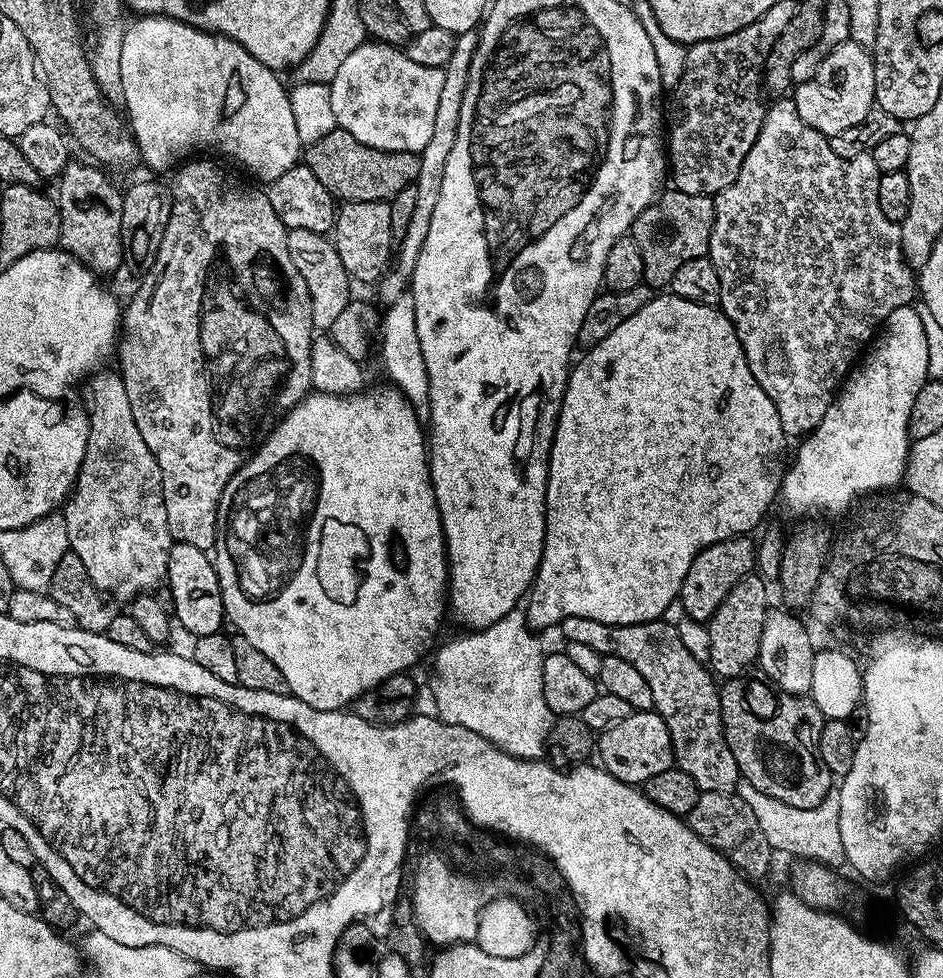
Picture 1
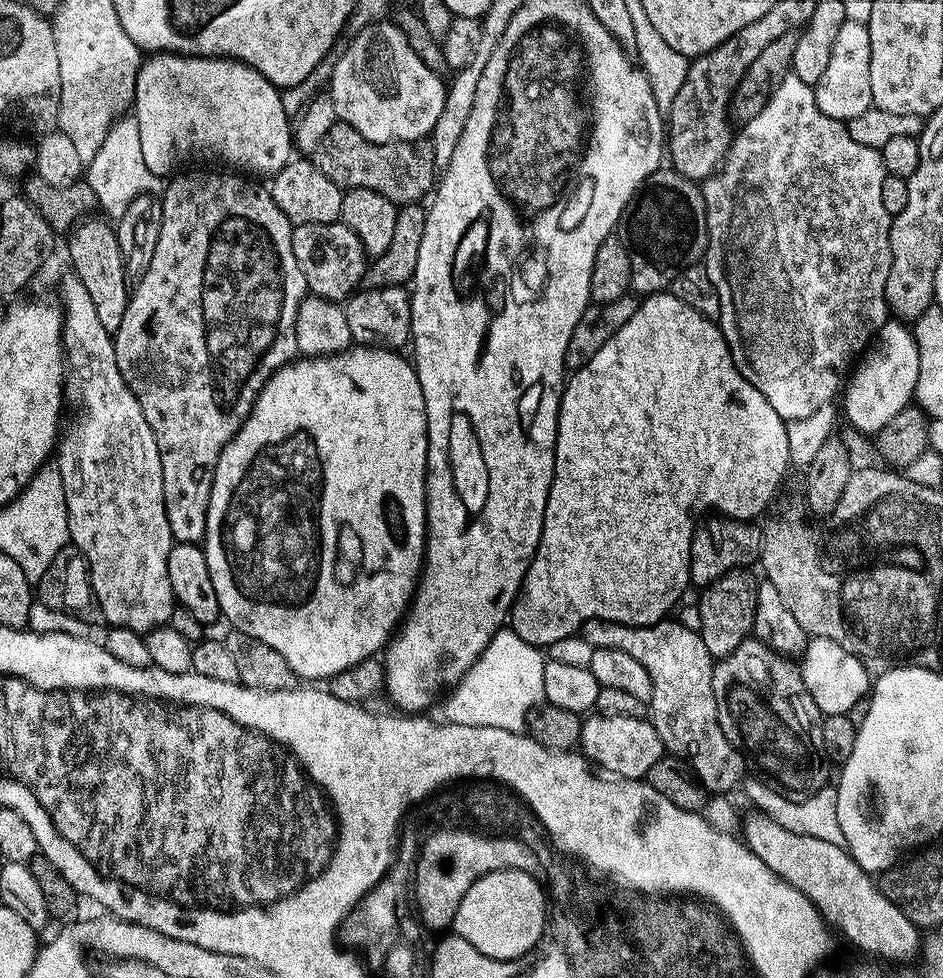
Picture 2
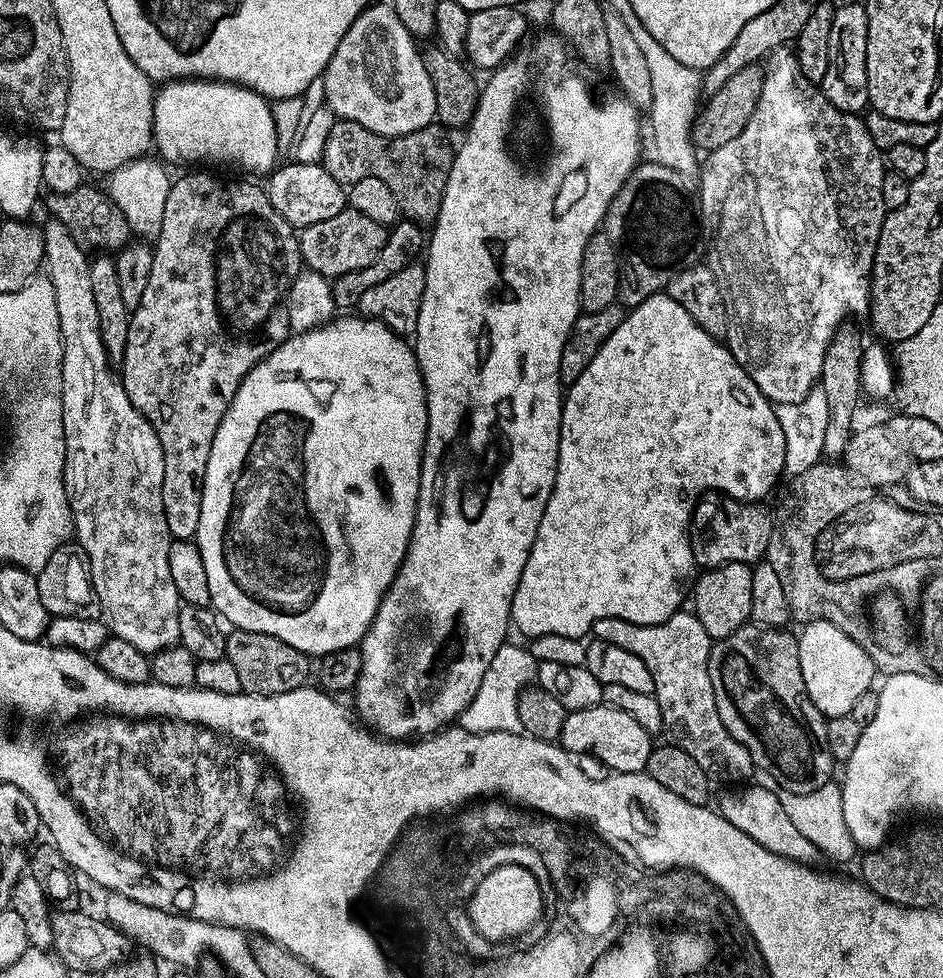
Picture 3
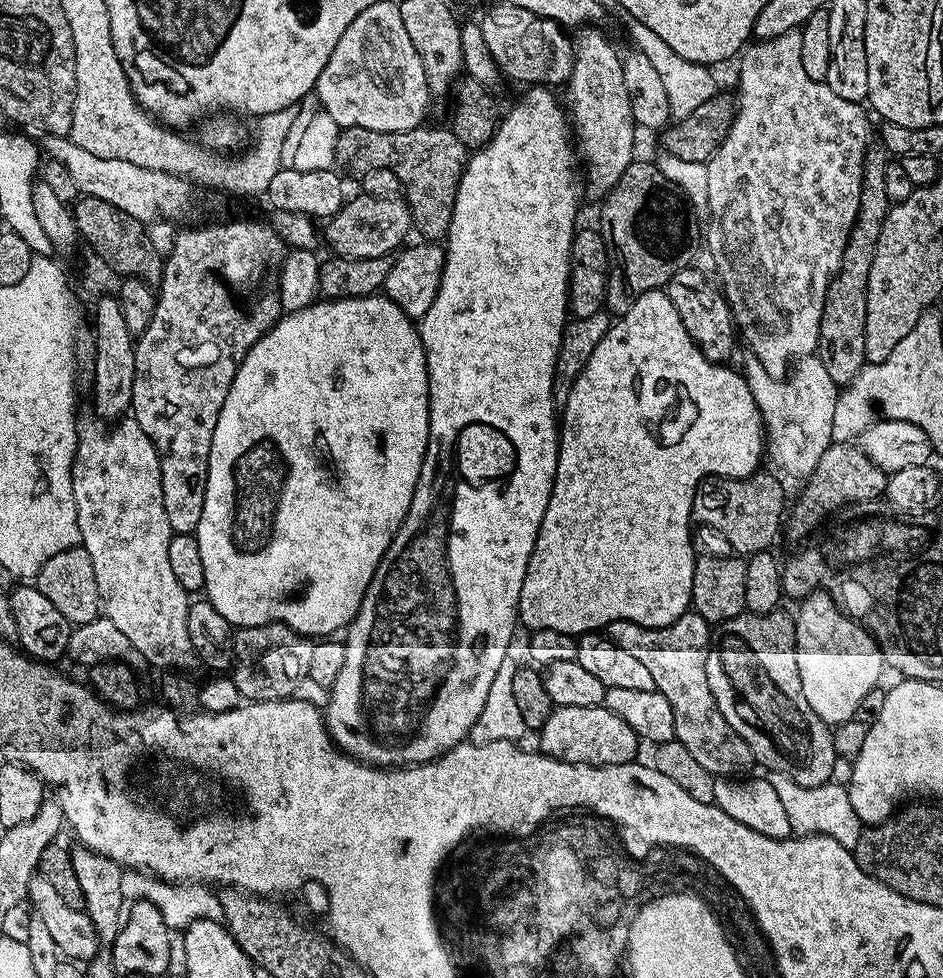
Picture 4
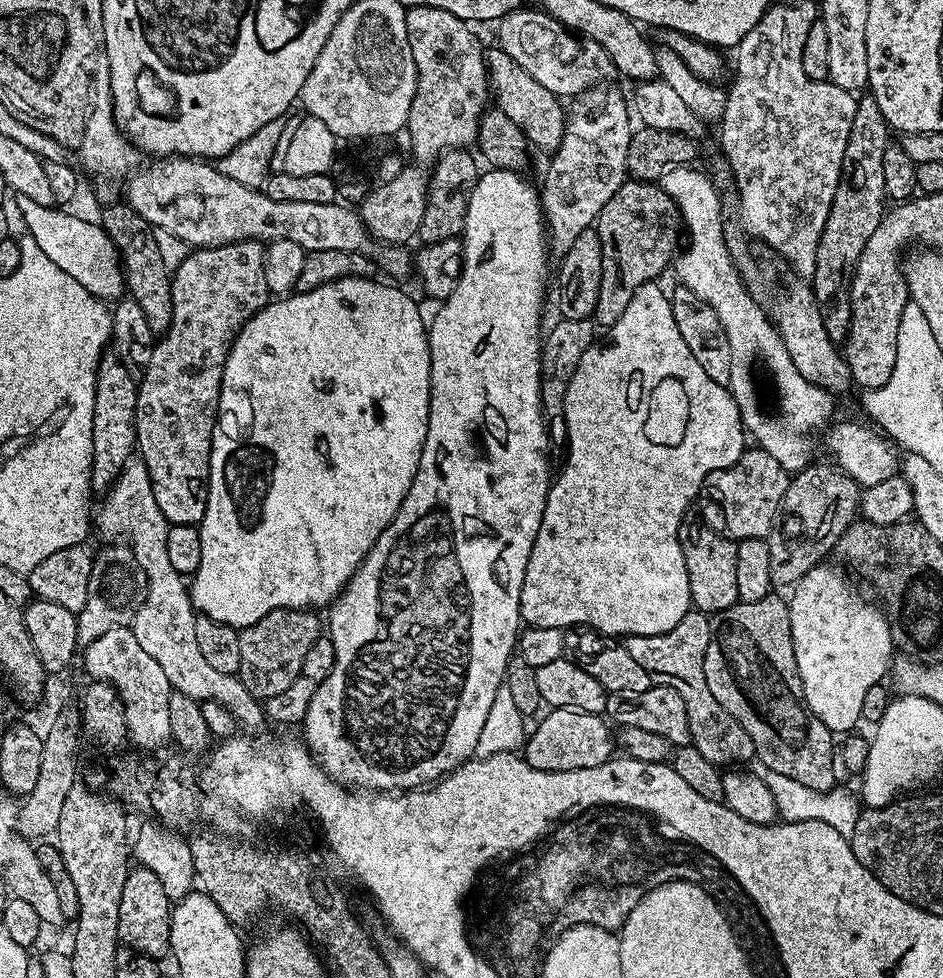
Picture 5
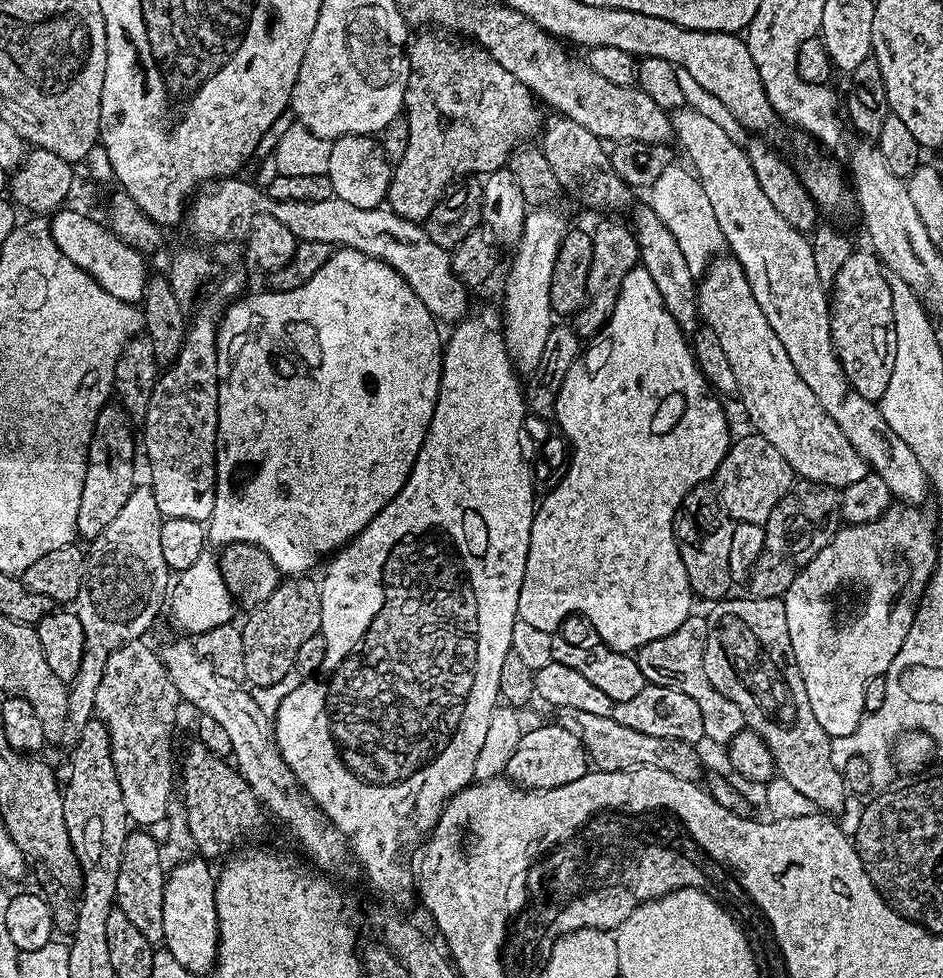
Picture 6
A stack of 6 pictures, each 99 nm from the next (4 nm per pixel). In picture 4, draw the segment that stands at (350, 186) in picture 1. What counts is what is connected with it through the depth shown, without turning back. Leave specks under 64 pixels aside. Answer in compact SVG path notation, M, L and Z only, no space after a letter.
M362 126L345 128L337 138L336 164L345 173L353 172L356 178L364 176L372 168L389 168L398 174L398 182L402 199L408 205L412 215L412 227L418 233L421 232L423 239L428 242L440 242L447 237L450 230L450 222L454 214L454 202L458 194L460 179L464 168L468 164L470 152L464 148L462 142L455 137L451 127L428 128L421 126L402 130L401 132L379 132L378 130L366 130Z

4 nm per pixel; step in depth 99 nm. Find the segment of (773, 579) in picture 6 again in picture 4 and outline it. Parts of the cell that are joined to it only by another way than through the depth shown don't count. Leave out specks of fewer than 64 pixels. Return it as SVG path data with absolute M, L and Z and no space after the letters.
M831 443L803 485L804 493L796 504L792 525L789 528L787 525L786 532L794 539L800 540L815 524L820 523L830 512L843 504L860 504L863 500L874 499L875 496L883 497L888 486L888 477L889 473L874 466L874 462L870 462L868 455L855 443Z

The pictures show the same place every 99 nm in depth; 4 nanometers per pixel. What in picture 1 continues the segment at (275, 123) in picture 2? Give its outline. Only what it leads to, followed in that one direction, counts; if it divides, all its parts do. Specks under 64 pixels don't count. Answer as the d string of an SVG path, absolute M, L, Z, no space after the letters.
M141 15L133 24L131 21L125 27L122 42L123 107L128 108L126 119L140 147L143 163L156 172L164 172L167 168L175 169L193 154L204 154L207 148L213 148L249 168L263 182L282 178L301 159L302 143L291 110L289 89L283 88L276 76L279 75L273 69L255 60L229 36L206 32L168 16Z

